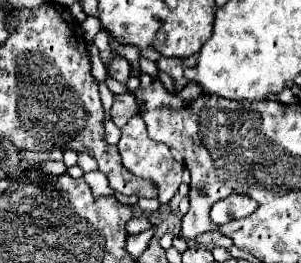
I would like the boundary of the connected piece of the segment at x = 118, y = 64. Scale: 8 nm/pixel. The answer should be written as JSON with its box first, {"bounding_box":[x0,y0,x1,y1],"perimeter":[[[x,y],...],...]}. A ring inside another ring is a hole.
{"bounding_box":[108,55,130,83],"perimeter":[[[118,55],[118,59],[114,59],[112,65],[108,67],[108,75],[114,77],[116,81],[120,81],[120,83],[126,83],[126,79],[130,77],[130,65],[128,65],[128,61]]]}

